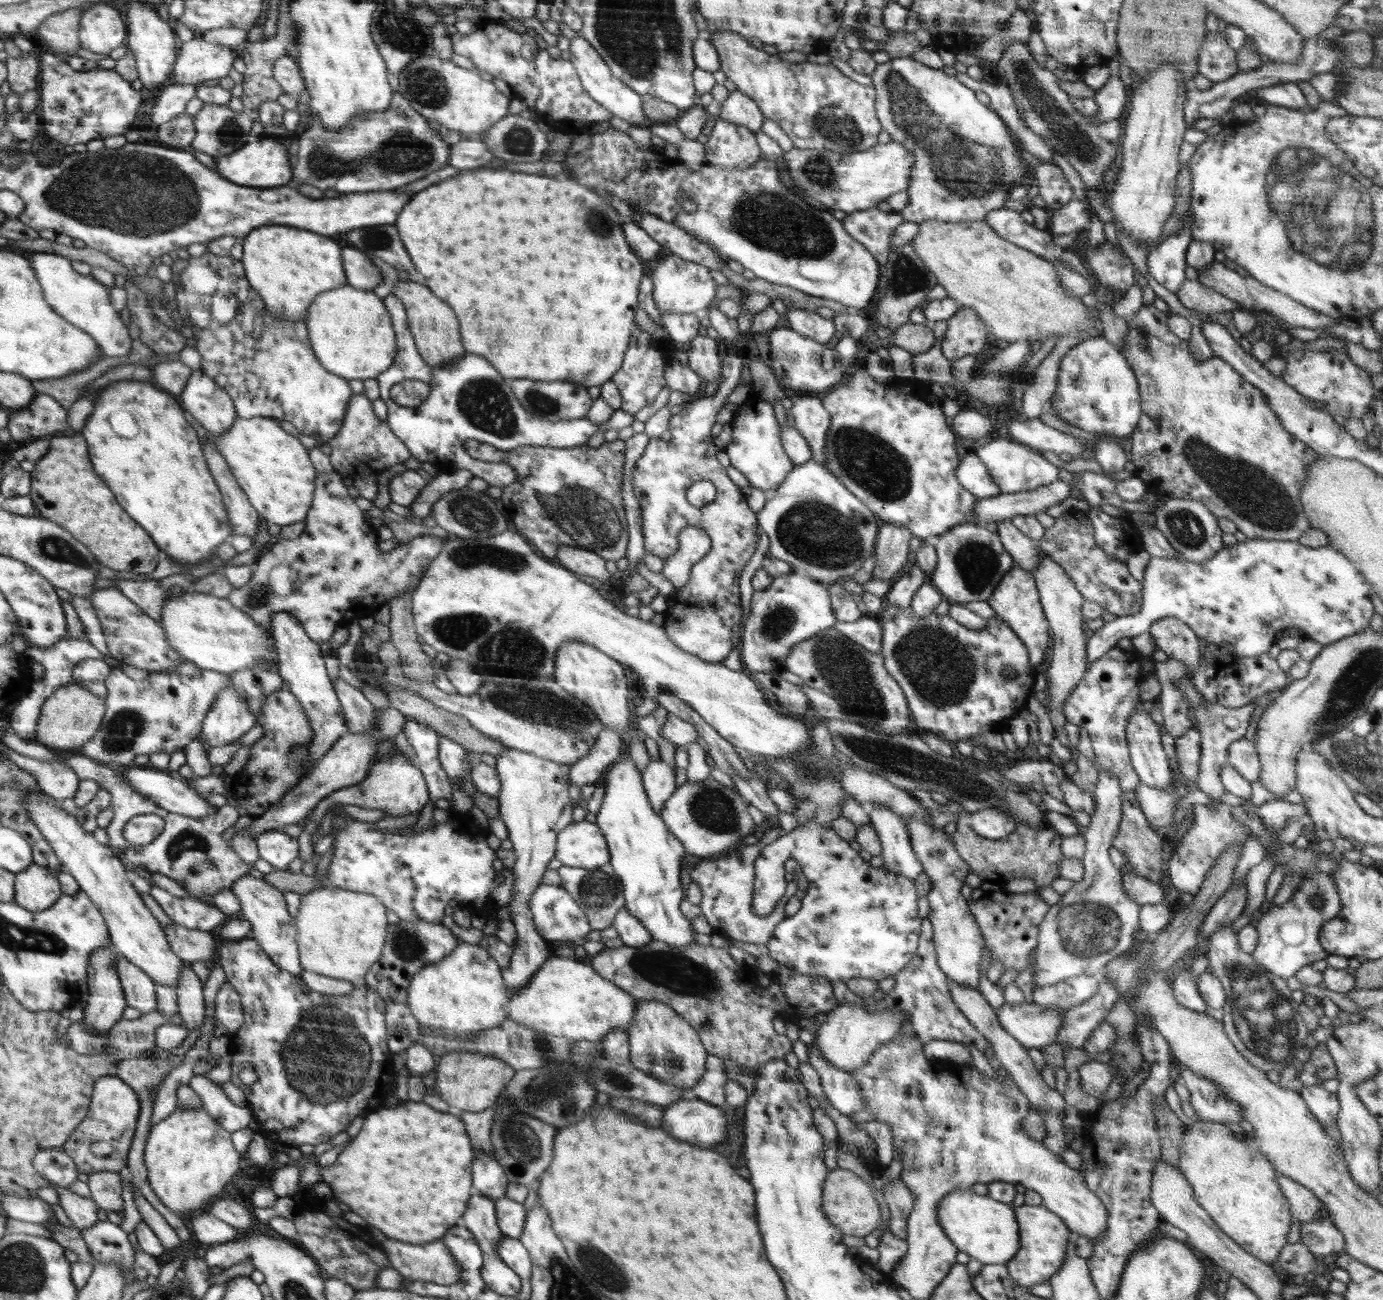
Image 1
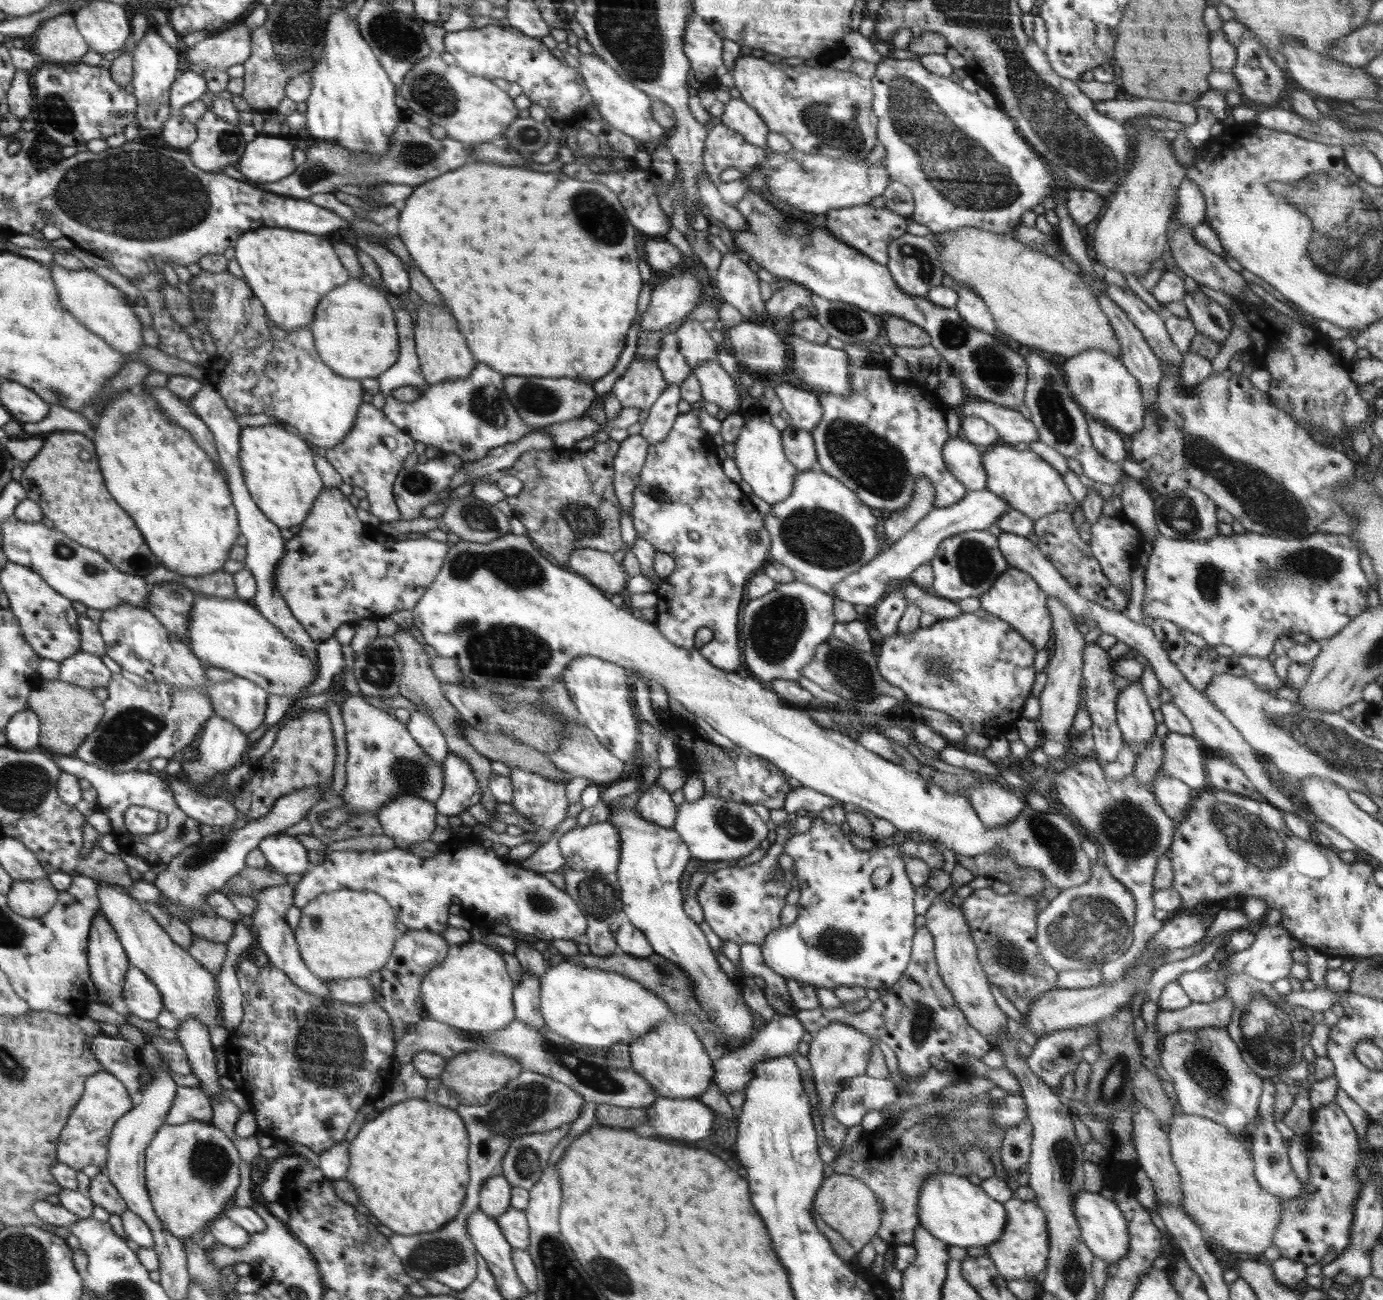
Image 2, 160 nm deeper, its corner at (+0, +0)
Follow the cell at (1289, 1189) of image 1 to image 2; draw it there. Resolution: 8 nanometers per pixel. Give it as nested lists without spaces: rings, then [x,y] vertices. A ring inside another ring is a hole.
[[[1265,1077],[1262,1081],[1262,1094],[1257,1111],[1261,1116],[1261,1120],[1255,1131],[1252,1132],[1252,1150],[1250,1150],[1254,1161],[1254,1178],[1266,1192],[1271,1192],[1282,1199],[1293,1199],[1300,1194],[1302,1185],[1298,1181],[1292,1165],[1290,1165],[1287,1151],[1288,1142],[1274,1125],[1275,1095],[1275,1083],[1269,1077]]]

